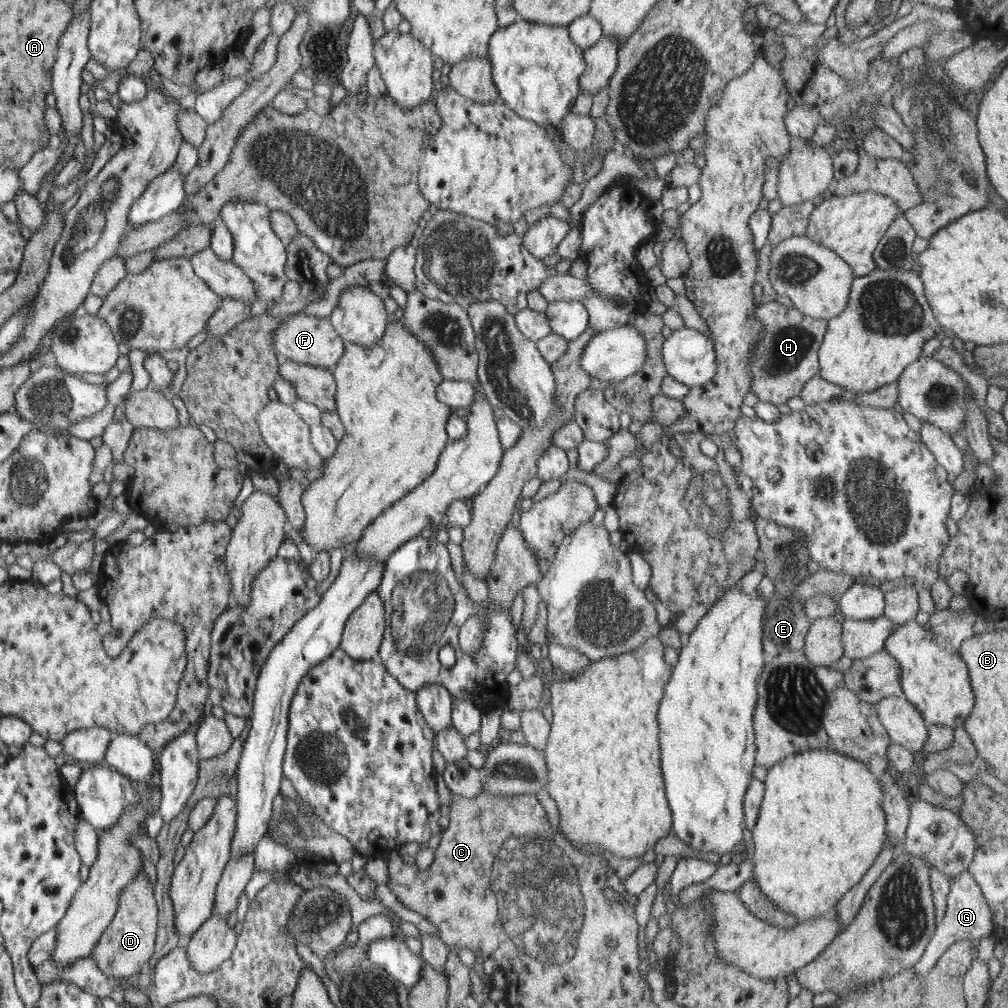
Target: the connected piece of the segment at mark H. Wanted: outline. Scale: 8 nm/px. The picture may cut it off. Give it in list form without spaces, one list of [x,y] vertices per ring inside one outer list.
[[[776,301],[761,302],[752,315],[763,323],[763,330],[750,358],[750,391],[759,401],[777,406],[799,396],[805,382],[818,372],[818,348],[828,321],[813,319]]]

